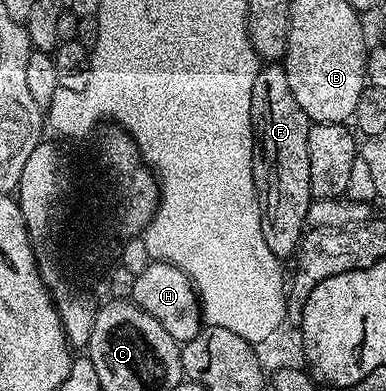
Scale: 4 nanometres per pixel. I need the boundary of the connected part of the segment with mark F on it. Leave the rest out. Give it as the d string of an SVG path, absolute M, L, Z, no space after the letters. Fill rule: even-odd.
M264 64L257 79L253 79L251 96L251 131L255 138L253 179L259 198L263 238L269 251L280 259L296 256L313 200L309 187L309 131L312 124L289 88L289 75L282 64Z

